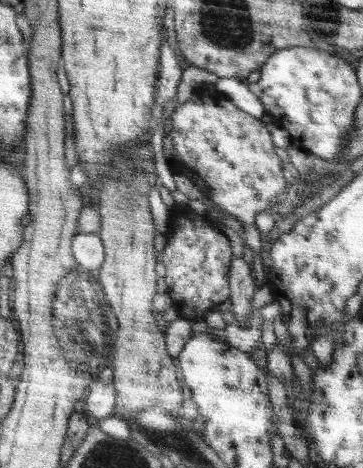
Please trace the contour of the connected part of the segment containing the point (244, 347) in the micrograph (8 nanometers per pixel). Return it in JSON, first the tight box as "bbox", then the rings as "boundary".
{"bbox":[200,310,264,354],"boundary":[[[253,310],[253,314],[250,315],[250,322],[251,327],[249,327],[249,329],[244,329],[234,324],[226,325],[225,330],[205,327],[201,324],[200,329],[207,329],[207,333],[223,339],[239,351],[250,354],[253,353],[257,345],[262,342],[261,329],[259,329],[259,326],[261,326],[261,322],[264,322],[264,320],[261,319],[261,312],[259,310]]]}

